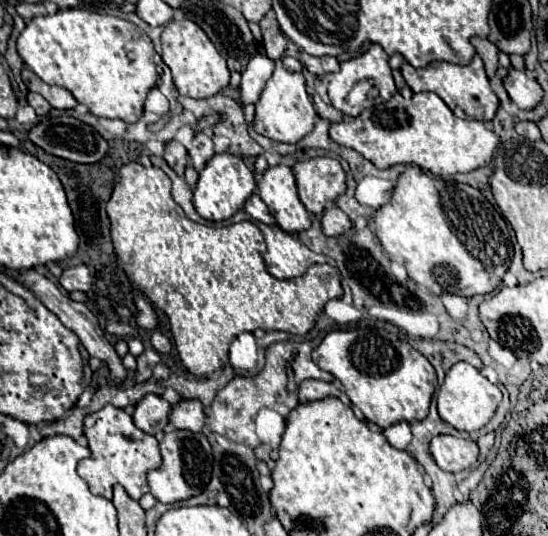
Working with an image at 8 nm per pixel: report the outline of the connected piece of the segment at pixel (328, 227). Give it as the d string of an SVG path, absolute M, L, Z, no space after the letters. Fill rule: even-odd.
M339 207L327 209L321 217L321 223L323 223L323 233L329 235L329 237L337 237L341 233L347 233L353 225L351 219Z

